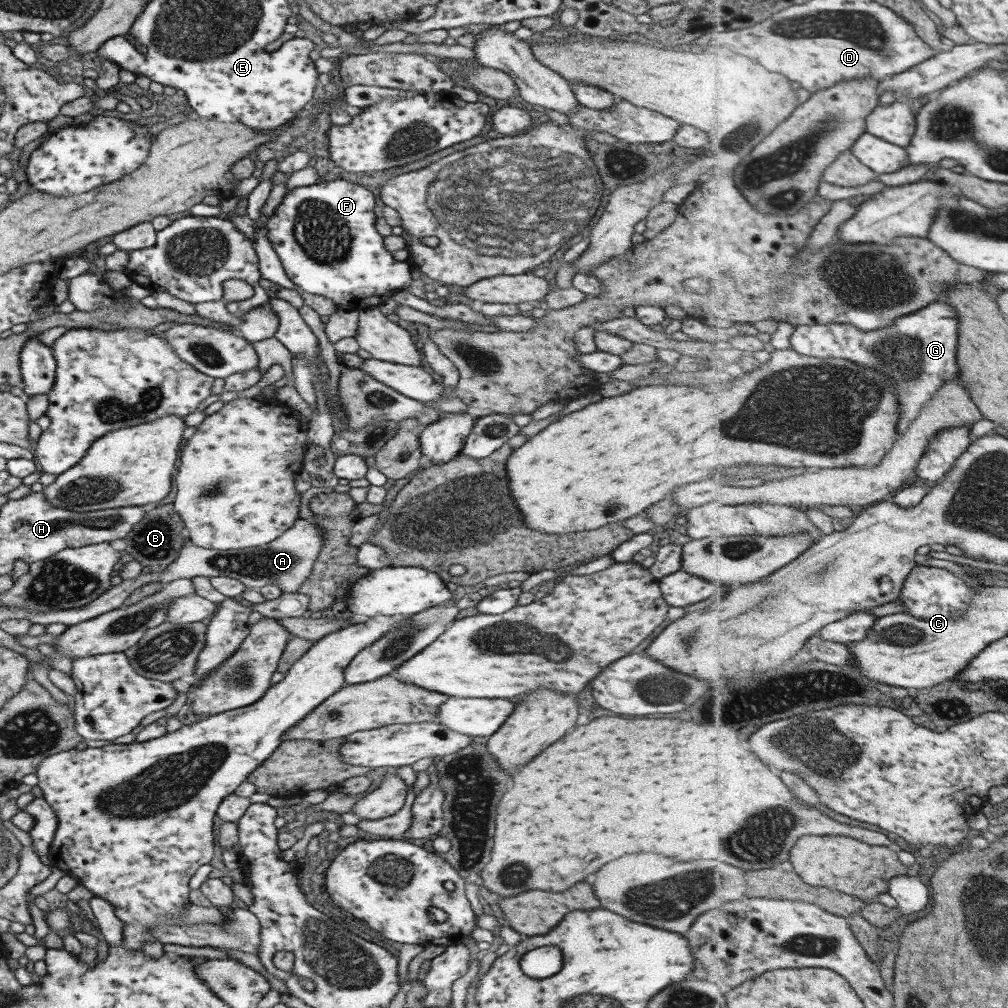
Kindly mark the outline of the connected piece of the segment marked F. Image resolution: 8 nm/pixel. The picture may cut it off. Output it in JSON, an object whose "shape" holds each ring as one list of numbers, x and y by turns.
{"shape":[[344,179,288,190,276,212,267,221,266,235,288,279,297,289,330,298,338,309,362,312,384,303,394,291,408,286,412,280,411,266,406,261,398,262,393,258,394,254,384,247,384,238,376,230,374,208,378,204,378,198,366,187]]}

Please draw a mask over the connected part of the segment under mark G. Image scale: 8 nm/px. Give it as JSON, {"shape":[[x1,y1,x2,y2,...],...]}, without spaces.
{"shape":[[938,302,938,304,934,304,934,306,928,306,926,310,920,310,918,314,912,313,910,316,900,317,897,320,896,325,889,326,888,328,882,330,870,330,870,332,866,332,866,330,860,330,858,326,846,324,846,323,832,323,829,325,798,325,796,328,796,333,792,335,792,349,797,350,800,354,806,356,815,356,816,358,844,358,846,360,850,360,852,362,858,362,862,366,876,366,876,370,882,370,882,374,886,374,888,378,892,378,894,382,896,382,896,390,898,390,898,400,900,400,900,404,902,404,902,416,901,421,899,422,899,431,901,434,905,434,911,426,915,423,917,418,920,418,922,411,925,409,925,406,929,404,930,400,932,400,939,392,941,388,950,380,954,380,958,374,960,374,960,368,958,368,958,336,960,334,960,320,958,320,958,310,956,308,952,308,950,304,946,304,946,302]]}

